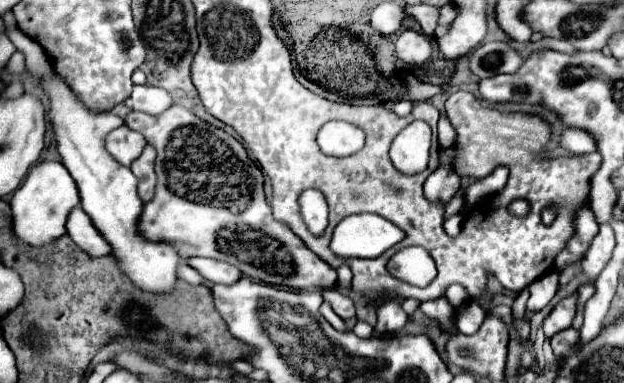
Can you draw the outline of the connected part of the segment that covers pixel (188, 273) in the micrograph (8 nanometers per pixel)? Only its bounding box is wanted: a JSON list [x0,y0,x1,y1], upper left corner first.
[178,261,206,285]

